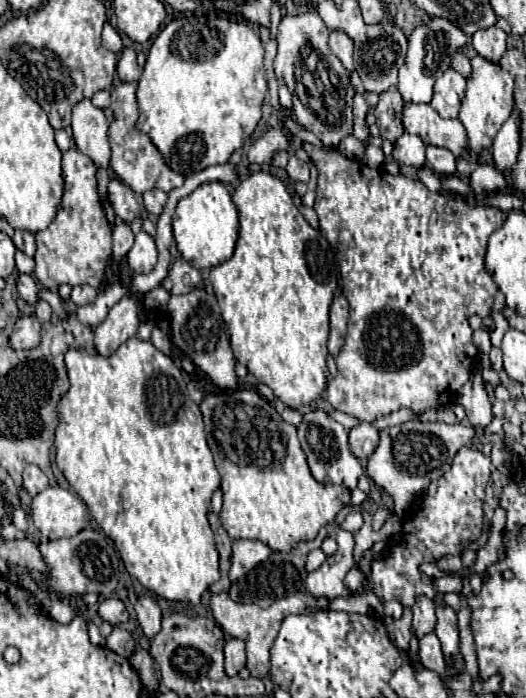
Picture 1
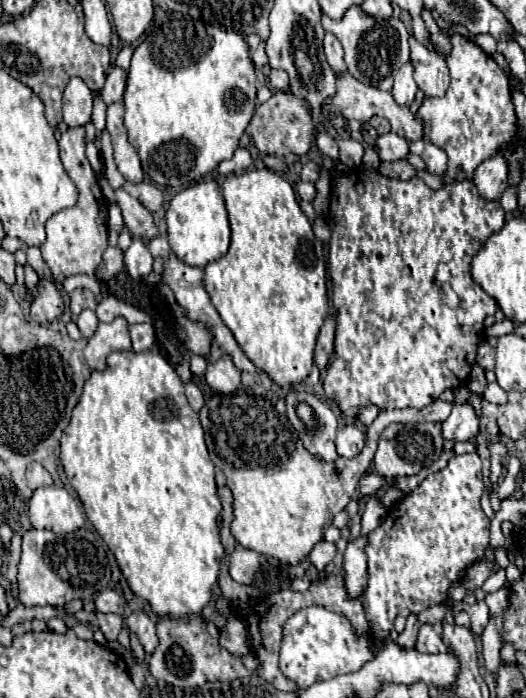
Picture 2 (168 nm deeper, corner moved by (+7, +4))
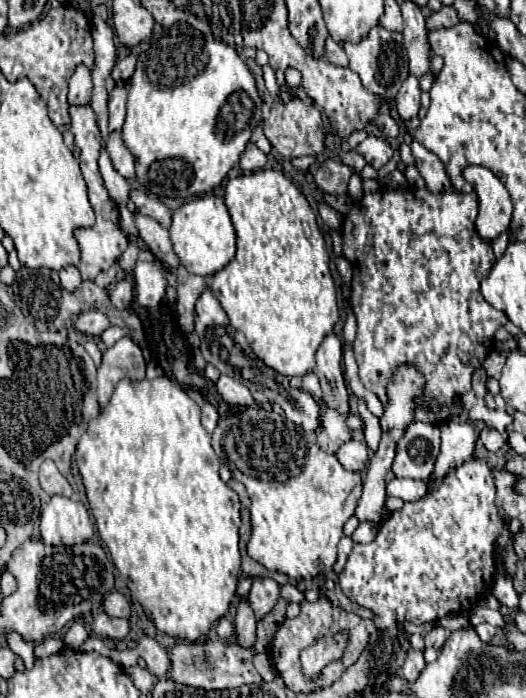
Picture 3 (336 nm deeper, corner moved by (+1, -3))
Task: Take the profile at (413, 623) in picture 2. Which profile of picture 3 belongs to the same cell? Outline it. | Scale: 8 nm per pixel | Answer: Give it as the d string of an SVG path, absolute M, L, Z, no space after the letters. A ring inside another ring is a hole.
M410 648L408 654L406 654L406 662L404 662L404 666L402 666L402 676L404 676L408 682L416 680L418 674L422 672L424 664L426 664L426 662L424 662L424 652Z

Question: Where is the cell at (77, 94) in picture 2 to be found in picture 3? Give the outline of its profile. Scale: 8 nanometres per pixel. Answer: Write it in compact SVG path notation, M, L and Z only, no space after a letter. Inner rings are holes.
M78 66L74 76L70 78L70 92L68 92L68 102L72 106L88 106L92 96L92 78L90 70L86 66Z

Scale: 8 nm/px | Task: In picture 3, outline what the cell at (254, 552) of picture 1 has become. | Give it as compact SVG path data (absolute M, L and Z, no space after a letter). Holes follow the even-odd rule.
M262 576L254 578L250 588L250 606L256 618L266 616L274 608L278 596L280 596L280 586L272 578L262 578Z

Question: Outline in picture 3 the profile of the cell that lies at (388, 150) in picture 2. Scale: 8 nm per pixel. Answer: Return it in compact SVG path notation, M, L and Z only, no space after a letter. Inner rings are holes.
M368 136L356 150L358 150L358 152L366 158L366 162L368 162L372 168L376 168L376 170L380 170L380 168L394 156L394 150L392 150L382 138L378 138L378 136Z

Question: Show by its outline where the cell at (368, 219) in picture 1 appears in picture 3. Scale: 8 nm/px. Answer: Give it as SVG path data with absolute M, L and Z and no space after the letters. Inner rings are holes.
M408 188L408 190L376 190L376 192L370 192L370 194L364 194L362 200L354 202L352 208L348 210L348 214L344 216L344 222L342 222L342 254L344 258L354 266L354 274L352 274L352 282L342 282L340 288L342 288L342 306L344 306L344 312L354 312L356 316L356 324L358 324L358 332L356 332L356 342L354 342L354 356L356 356L356 362L358 362L358 372L360 372L360 382L372 390L378 400L382 402L382 406L386 406L388 402L388 394L386 394L386 386L388 382L392 382L392 376L394 376L394 370L398 366L416 366L418 372L424 374L424 388L422 388L422 394L418 398L414 398L414 420L420 420L420 422L430 422L430 424L438 424L438 422L444 422L450 418L450 402L452 398L456 396L462 396L466 390L470 390L470 380L472 380L472 374L476 370L476 364L478 368L482 366L486 354L494 348L494 332L506 324L506 314L502 314L500 310L492 308L480 294L480 280L490 272L492 264L496 262L494 258L494 252L492 252L492 244L482 240L474 222L476 222L476 216L478 216L478 196L474 192L470 194L464 194L464 192L430 192L428 188ZM430 214L430 224L434 228L434 242L428 242L428 248L424 248L424 242L420 242L420 234L424 232L426 226L422 226L422 218L426 216L428 218Z

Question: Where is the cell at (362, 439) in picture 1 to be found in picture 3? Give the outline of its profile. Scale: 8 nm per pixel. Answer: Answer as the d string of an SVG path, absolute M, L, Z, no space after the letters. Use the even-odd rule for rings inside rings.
M352 438L350 442L344 442L340 446L340 450L336 452L336 458L340 460L340 464L346 470L352 470L352 472L360 470L362 472L368 466L368 446L366 446L366 442Z

